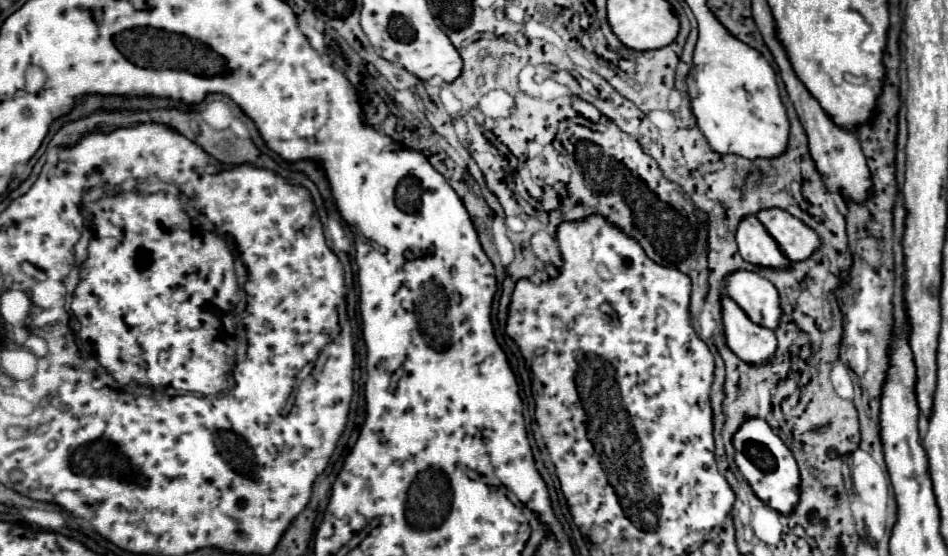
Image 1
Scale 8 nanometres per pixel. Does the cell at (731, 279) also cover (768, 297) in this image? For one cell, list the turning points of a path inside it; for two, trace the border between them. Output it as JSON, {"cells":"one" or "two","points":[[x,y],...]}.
{"cells":"one","points":[[750,288]]}

